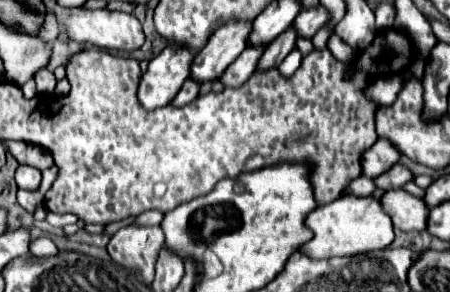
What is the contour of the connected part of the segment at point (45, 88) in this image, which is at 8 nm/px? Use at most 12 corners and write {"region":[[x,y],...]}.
{"region":[[38,72],[38,94],[52,94],[56,80],[52,72]]}

